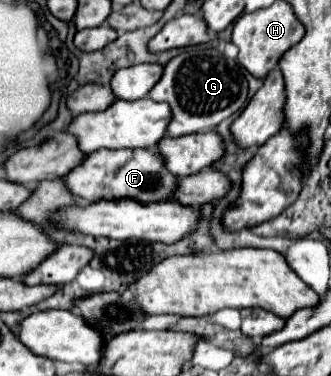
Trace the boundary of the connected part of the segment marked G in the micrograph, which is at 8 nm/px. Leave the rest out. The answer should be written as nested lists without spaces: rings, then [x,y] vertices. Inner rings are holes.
[[[194,47],[186,49],[164,65],[160,81],[150,89],[152,101],[166,101],[172,109],[172,121],[166,129],[168,137],[180,137],[198,131],[212,131],[220,121],[234,115],[248,97],[248,83],[244,69],[228,59],[218,49]]]

